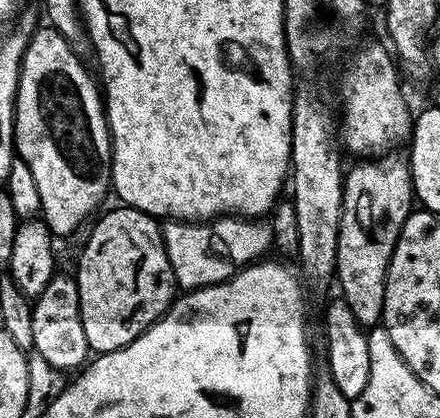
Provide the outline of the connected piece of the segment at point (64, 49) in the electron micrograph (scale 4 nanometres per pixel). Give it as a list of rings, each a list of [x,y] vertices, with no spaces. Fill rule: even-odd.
[[[51,28],[37,29],[24,53],[22,68],[20,69],[20,83],[16,93],[16,153],[28,165],[30,172],[34,172],[34,184],[38,184],[42,221],[48,225],[48,229],[56,236],[72,234],[88,217],[91,219],[105,205],[105,203],[103,204],[104,197],[110,194],[112,185],[112,135],[108,132],[106,106],[102,101],[102,94],[98,89],[97,79],[95,77],[92,79],[88,75],[88,70],[84,65],[85,63],[82,59],[70,48],[70,44],[66,44],[66,40],[62,40],[62,36],[57,30]]]

